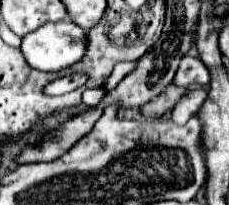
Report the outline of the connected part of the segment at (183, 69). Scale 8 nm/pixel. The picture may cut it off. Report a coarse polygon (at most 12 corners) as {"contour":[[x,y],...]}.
{"contour":[[198,57],[182,59],[174,85],[206,85],[210,71]]}

